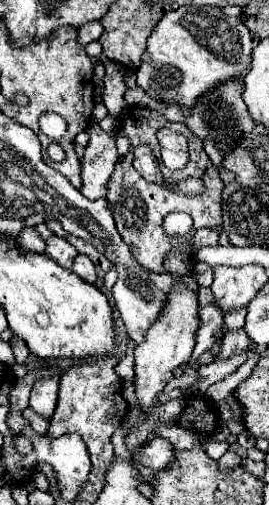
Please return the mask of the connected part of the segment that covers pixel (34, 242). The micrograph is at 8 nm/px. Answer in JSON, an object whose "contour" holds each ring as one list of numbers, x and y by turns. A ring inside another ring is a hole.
{"contour":[[31,227,23,229,17,237,17,245,21,249,25,249,27,253,45,253,45,241,41,239,41,235,37,231,33,231]]}

